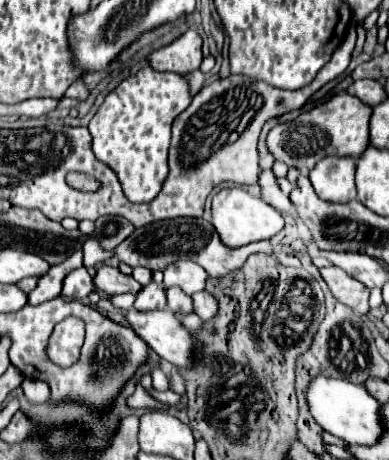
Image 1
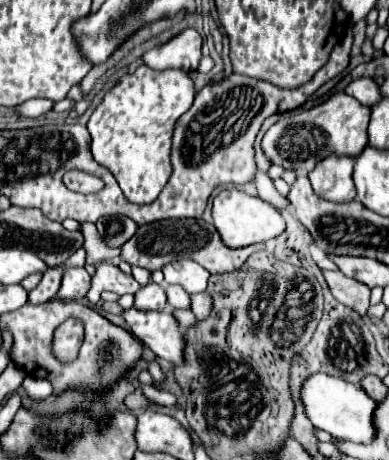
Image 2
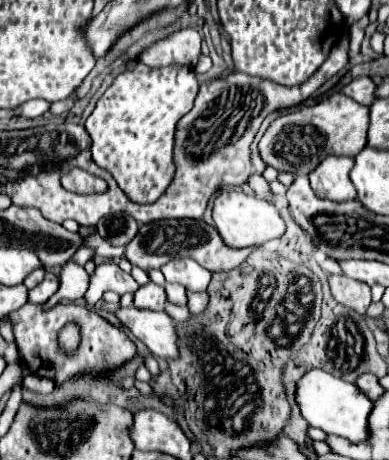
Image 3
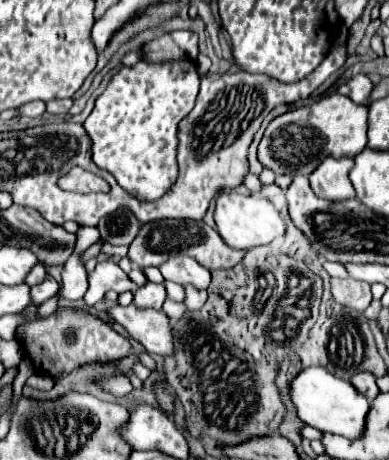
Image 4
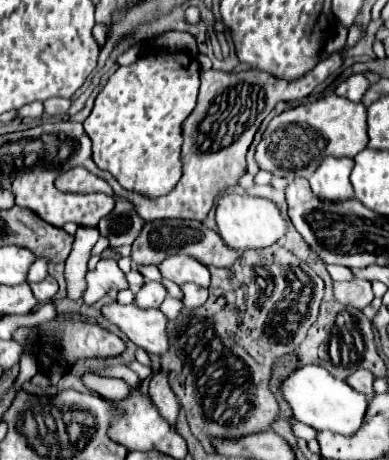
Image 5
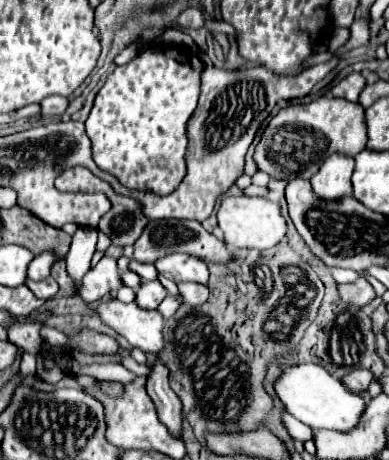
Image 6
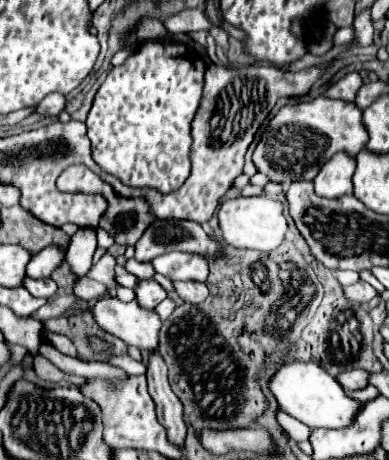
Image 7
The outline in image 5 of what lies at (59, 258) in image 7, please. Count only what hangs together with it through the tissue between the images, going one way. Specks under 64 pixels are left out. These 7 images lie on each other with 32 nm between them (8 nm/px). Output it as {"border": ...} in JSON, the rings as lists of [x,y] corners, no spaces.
{"border":[[[46,258],[34,260],[34,264],[28,270],[28,282],[42,282],[48,276],[48,264],[50,264],[50,260],[46,260]]]}

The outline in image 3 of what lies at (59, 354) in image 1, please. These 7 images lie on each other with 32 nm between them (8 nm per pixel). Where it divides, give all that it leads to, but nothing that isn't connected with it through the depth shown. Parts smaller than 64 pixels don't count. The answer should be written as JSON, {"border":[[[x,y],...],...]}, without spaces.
{"border":[[[68,324],[68,328],[64,328],[64,332],[60,332],[60,344],[68,352],[72,352],[76,348],[78,338],[80,338],[80,332],[76,332],[76,328],[72,328],[72,324]]]}

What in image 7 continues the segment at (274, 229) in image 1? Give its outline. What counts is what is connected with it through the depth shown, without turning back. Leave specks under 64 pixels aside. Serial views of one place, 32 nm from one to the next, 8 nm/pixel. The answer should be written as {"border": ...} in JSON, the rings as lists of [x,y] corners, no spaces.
{"border":[[[252,196],[252,198],[232,198],[224,200],[220,210],[218,210],[218,220],[220,220],[220,230],[222,238],[234,246],[234,248],[250,248],[250,250],[260,250],[260,252],[270,252],[276,250],[288,230],[284,212],[282,212],[282,202],[270,200],[266,196]]]}

